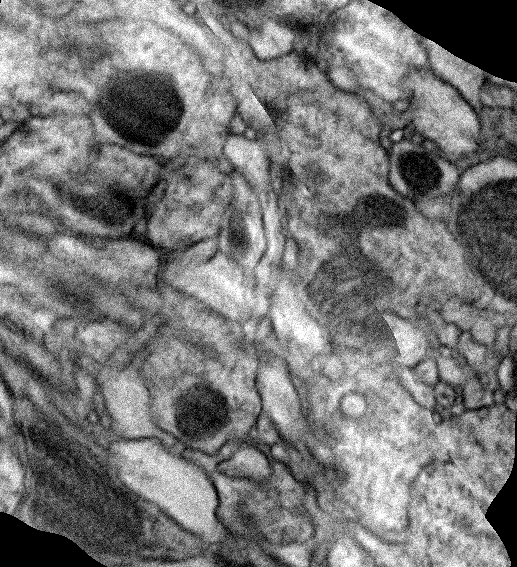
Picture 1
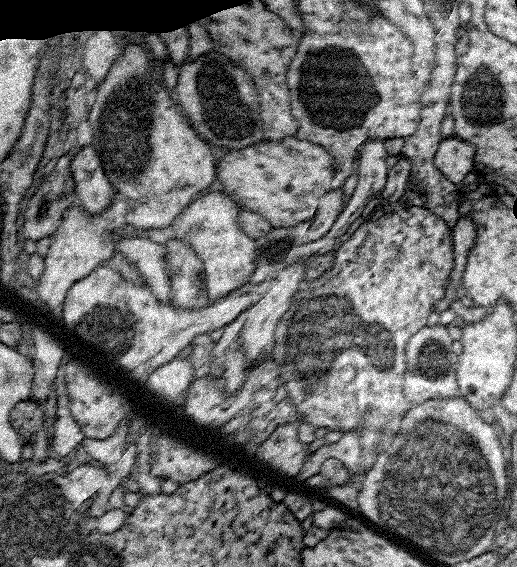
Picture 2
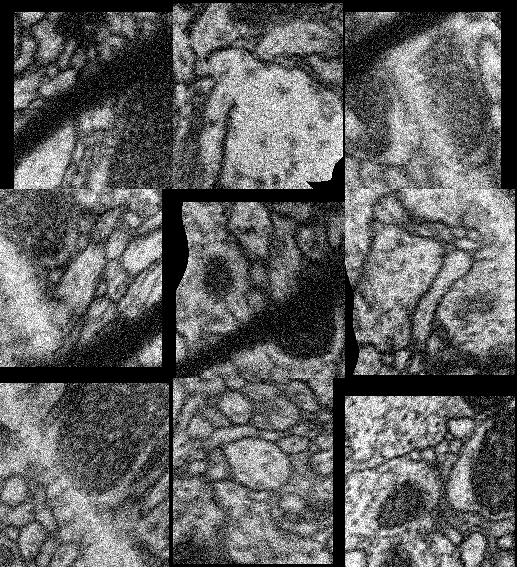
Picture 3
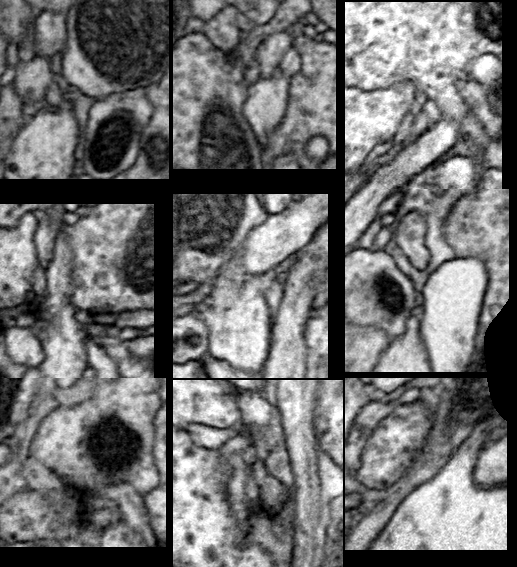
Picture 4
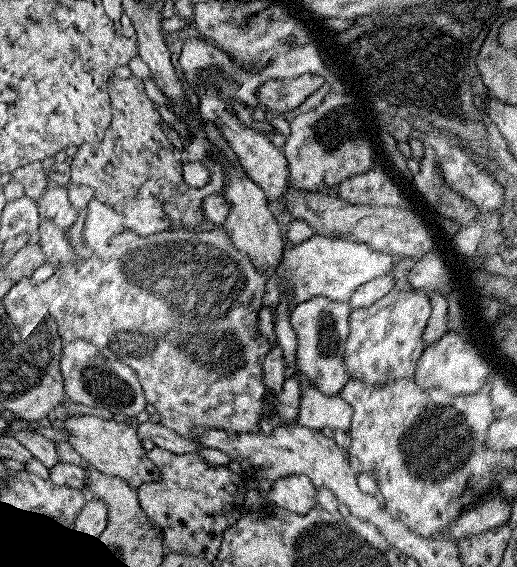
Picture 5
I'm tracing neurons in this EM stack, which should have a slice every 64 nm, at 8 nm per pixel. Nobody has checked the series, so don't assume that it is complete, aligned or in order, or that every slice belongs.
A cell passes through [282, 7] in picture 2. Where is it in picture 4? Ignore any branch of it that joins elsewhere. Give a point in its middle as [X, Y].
[132, 509]

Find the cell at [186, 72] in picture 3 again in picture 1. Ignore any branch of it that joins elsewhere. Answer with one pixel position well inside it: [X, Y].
[97, 340]

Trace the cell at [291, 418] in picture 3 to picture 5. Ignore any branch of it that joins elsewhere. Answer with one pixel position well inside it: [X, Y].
[55, 202]

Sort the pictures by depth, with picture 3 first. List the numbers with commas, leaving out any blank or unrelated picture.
3, 2, 1, 5, 4

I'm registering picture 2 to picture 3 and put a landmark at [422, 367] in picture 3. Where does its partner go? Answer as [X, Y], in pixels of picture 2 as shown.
[458, 184]

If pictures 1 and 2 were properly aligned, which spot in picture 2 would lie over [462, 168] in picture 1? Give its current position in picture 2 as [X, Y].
[461, 397]

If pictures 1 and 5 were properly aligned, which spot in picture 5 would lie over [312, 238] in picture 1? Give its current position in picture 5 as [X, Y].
[240, 339]

